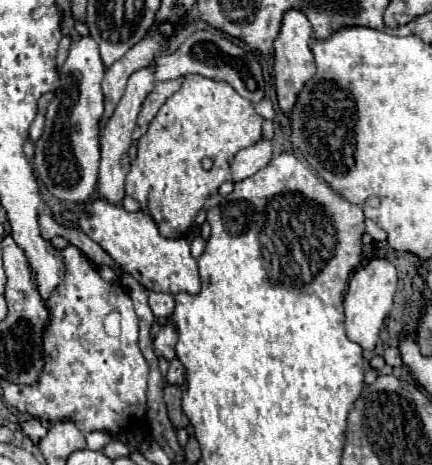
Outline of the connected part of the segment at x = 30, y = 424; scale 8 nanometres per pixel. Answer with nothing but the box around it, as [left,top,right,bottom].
[21,419,47,443]

